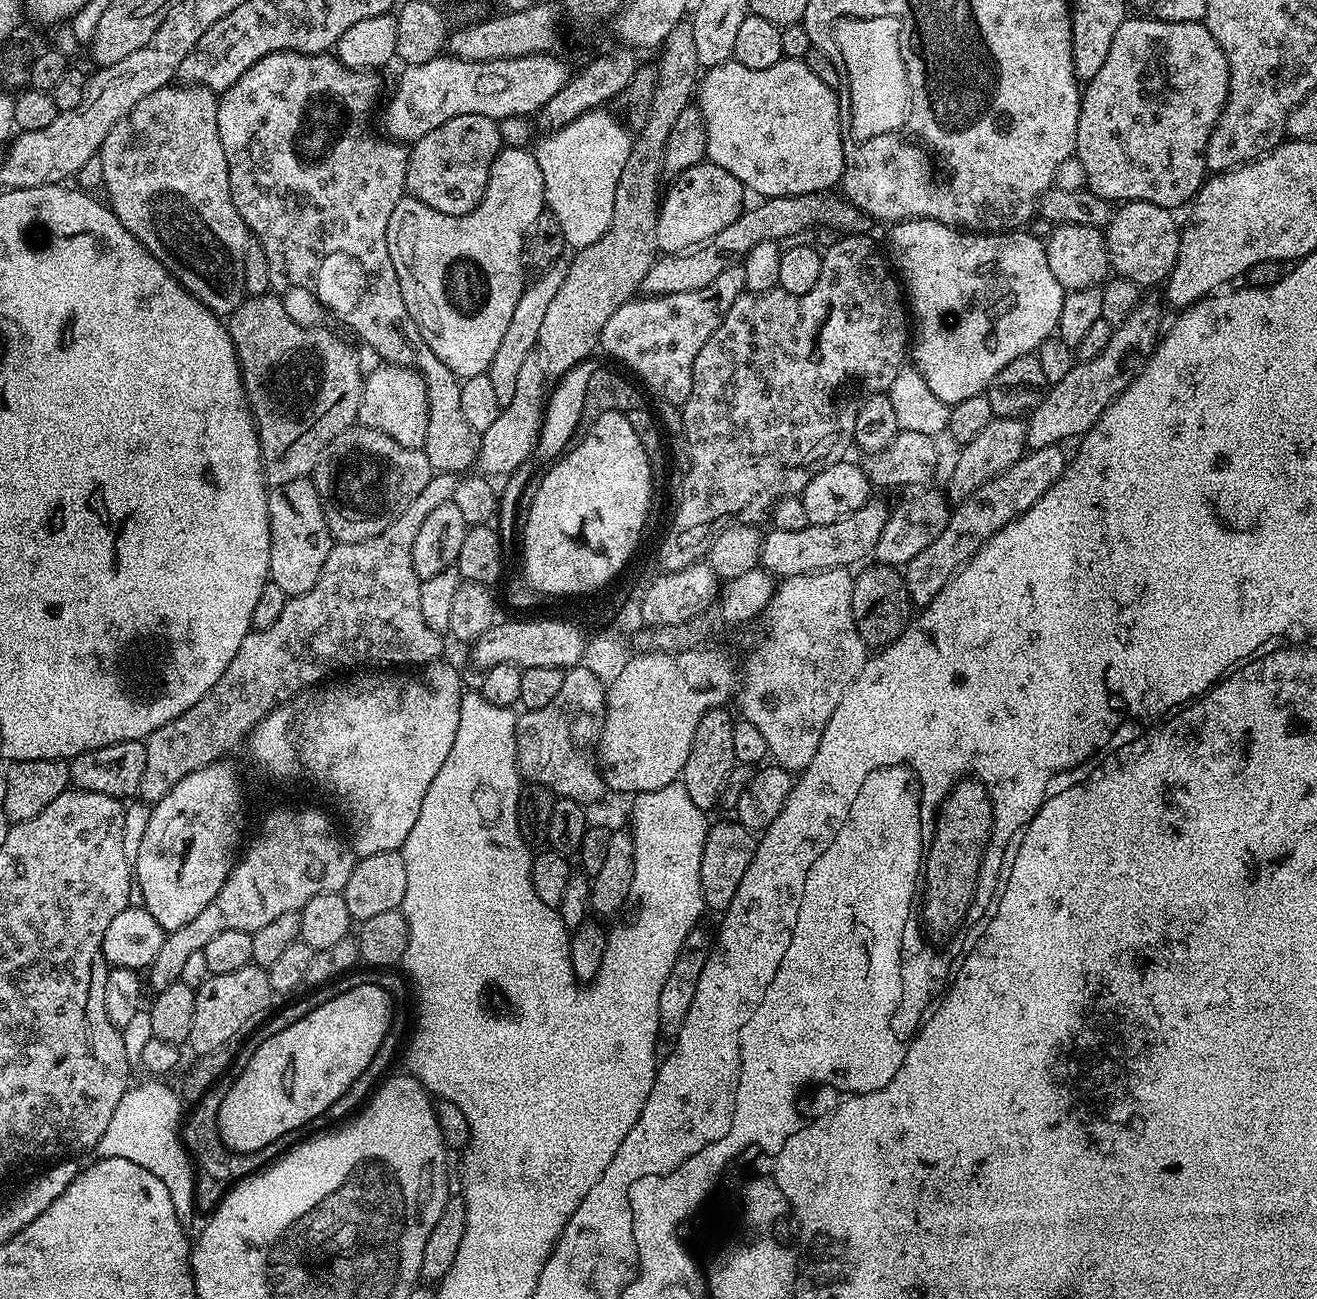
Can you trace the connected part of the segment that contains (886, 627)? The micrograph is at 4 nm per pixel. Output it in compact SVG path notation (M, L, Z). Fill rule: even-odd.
M875 562L864 567L859 569L860 573L855 573L852 582L852 617L864 645L869 649L879 650L893 644L904 633L914 615L914 605L908 597L900 568Z

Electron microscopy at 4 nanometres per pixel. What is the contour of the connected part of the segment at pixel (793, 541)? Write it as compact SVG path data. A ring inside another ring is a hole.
M870 498L854 514L846 514L838 522L829 524L808 524L802 530L778 530L772 528L763 533L764 541L760 550L759 567L774 578L801 576L820 572L823 568L851 569L872 556L874 546L882 534L882 526L888 521L889 505L876 498Z

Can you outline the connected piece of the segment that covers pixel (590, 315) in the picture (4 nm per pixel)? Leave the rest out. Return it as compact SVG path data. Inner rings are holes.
M681 22L670 30L658 49L660 61L655 61L656 92L648 101L646 119L639 125L640 133L632 136L630 154L626 157L626 166L622 166L622 174L618 178L618 190L614 190L614 218L610 218L610 226L598 242L579 249L576 257L568 260L566 279L558 289L558 294L550 301L546 310L542 327L538 330L538 355L544 372L549 378L561 378L572 367L589 359L597 351L602 326L610 319L610 314L621 311L628 299L640 292L642 278L646 278L646 270L656 261L658 255L658 214L662 199L662 184L660 188L660 172L665 171L664 155L666 154L666 138L670 138L670 130L674 122L678 122L678 114L693 103L694 93L698 88L698 73L701 71L698 62L698 50L694 46L694 34L691 23Z

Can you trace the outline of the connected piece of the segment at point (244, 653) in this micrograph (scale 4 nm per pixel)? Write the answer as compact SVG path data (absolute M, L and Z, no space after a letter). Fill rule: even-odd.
M436 472L426 482L422 494L382 530L382 534L374 534L362 542L349 544L333 543L330 554L326 558L326 566L322 566L322 574L318 574L318 582L306 594L289 596L286 606L282 606L282 614L266 630L253 630L238 646L238 654L226 666L222 678L214 682L214 686L190 710L183 712L178 718L166 722L166 726L158 726L144 741L146 746L146 770L142 773L139 795L145 801L161 800L186 774L204 768L208 764L223 761L227 752L245 743L246 737L268 712L272 712L279 704L293 700L301 692L327 681L331 672L339 668L344 670L360 670L365 666L400 666L396 664L420 664L427 666L441 659L444 644L441 633L430 630L422 618L422 605L418 602L420 579L414 570L412 551L414 537L422 522L438 506L442 506L452 498L456 489L458 476L455 472Z

